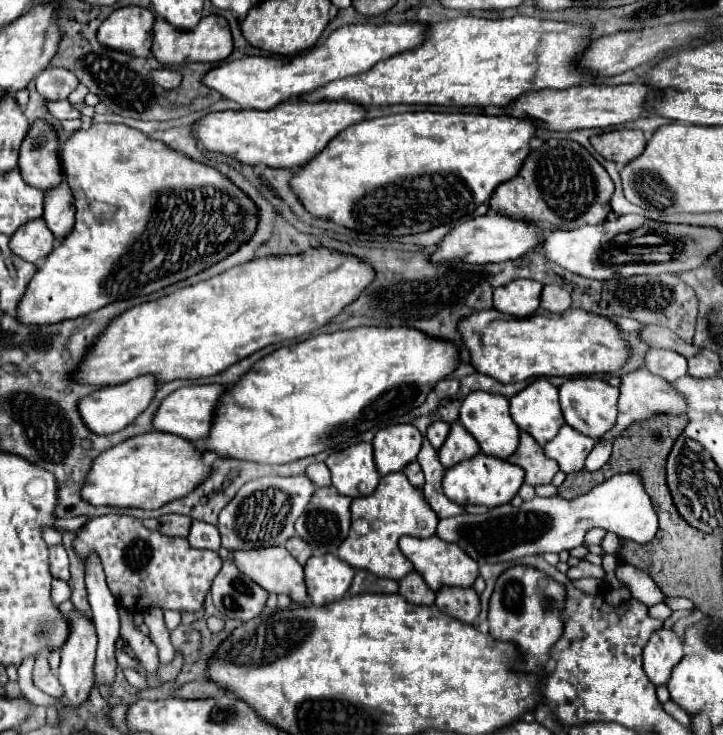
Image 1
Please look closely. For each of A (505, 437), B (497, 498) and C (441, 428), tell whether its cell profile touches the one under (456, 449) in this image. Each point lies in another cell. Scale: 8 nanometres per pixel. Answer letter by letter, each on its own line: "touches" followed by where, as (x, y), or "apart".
A: touches (470, 434)
B: touches (463, 459)
C: touches (446, 437)

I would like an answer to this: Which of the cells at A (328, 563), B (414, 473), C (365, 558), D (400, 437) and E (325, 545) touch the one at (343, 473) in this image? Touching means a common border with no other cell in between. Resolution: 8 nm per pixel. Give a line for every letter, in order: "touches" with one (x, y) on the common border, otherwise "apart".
A: apart
B: apart
C: touches (369, 493)
D: touches (374, 461)
E: touches (340, 492)

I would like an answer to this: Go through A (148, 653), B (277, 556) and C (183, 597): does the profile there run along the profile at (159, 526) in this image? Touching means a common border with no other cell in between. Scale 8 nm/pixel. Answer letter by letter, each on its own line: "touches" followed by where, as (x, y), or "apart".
A: apart
B: apart
C: touches (161, 533)

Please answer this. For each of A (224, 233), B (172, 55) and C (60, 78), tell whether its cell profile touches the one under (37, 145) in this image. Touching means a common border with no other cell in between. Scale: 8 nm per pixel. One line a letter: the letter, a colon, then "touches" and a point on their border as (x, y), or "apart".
A: touches (60, 163)
B: apart
C: apart

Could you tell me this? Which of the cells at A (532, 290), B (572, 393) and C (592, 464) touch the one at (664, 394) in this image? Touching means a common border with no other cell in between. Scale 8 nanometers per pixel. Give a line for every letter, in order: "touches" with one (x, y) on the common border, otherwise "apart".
A: apart
B: touches (616, 416)
C: touches (605, 441)

